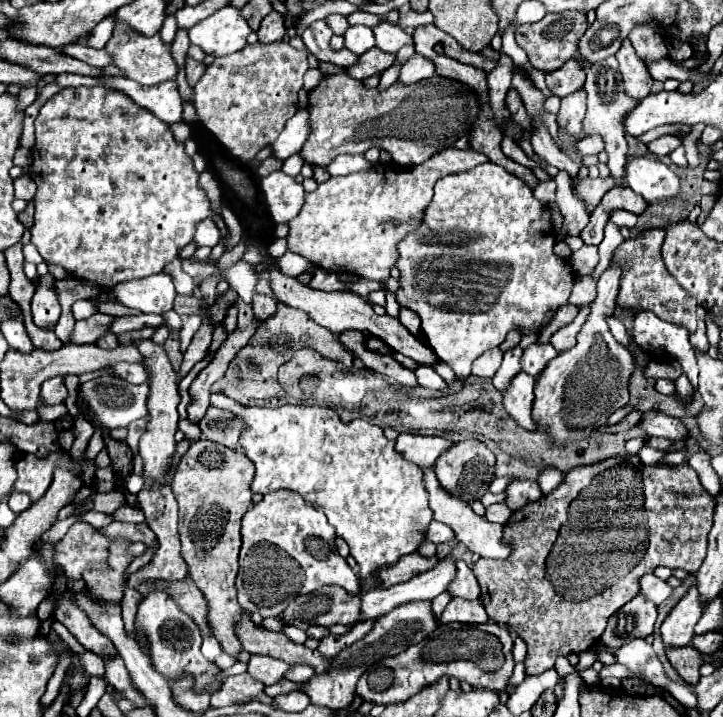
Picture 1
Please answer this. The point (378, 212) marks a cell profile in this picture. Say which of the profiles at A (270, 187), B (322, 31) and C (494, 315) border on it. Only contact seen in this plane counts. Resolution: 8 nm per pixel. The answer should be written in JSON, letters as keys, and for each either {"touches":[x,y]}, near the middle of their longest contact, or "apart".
{"A":{"touches":[300,210]},"B":"apart","C":{"touches":[428,204]}}

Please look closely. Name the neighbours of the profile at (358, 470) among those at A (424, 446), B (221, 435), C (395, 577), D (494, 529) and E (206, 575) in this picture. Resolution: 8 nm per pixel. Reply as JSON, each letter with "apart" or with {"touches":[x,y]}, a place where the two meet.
{"A":{"touches":[405,457]},"B":{"touches":[235,414]},"C":{"touches":[396,562]},"D":{"touches":[428,494]},"E":{"touches":[254,468]}}

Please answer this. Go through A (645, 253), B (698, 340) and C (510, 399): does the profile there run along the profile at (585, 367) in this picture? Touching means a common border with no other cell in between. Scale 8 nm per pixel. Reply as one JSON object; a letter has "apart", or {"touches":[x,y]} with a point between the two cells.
{"A":{"touches":[619,279]},"B":"apart","C":{"touches":[533,403]}}

